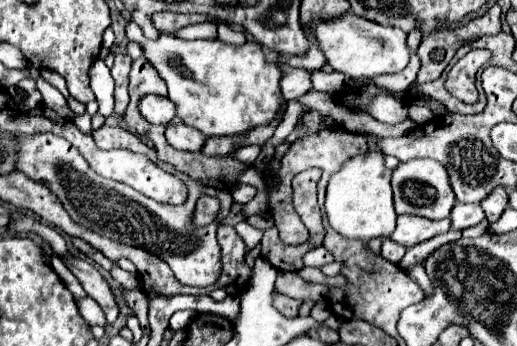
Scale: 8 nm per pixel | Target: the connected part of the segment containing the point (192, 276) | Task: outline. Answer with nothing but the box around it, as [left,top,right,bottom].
[18,125,232,286]

